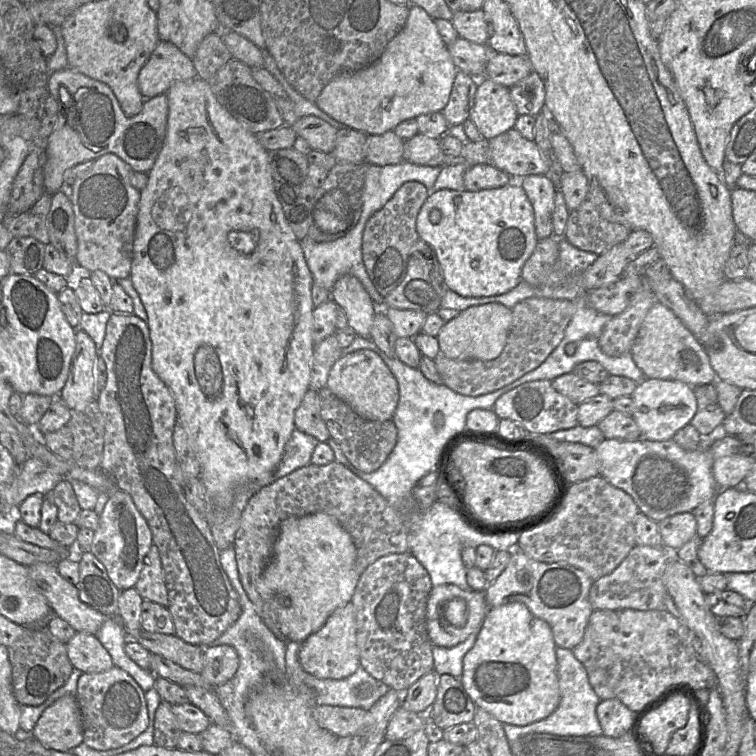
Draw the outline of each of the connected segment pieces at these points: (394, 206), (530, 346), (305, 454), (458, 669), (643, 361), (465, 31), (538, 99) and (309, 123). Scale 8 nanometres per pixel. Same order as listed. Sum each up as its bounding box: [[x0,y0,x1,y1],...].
[[362,182,442,298],[434,297,576,397],[272,429,319,482],[433,628,480,679],[630,302,717,387],[451,9,492,44],[509,71,545,117],[291,115,338,153]]

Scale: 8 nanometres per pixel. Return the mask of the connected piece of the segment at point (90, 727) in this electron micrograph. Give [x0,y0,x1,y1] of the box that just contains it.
[76,666,148,750]

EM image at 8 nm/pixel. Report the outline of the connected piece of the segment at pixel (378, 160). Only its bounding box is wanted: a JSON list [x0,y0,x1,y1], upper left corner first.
[365,130,404,166]

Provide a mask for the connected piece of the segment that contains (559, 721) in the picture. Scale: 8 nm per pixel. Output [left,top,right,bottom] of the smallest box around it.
[503,646,602,743]

